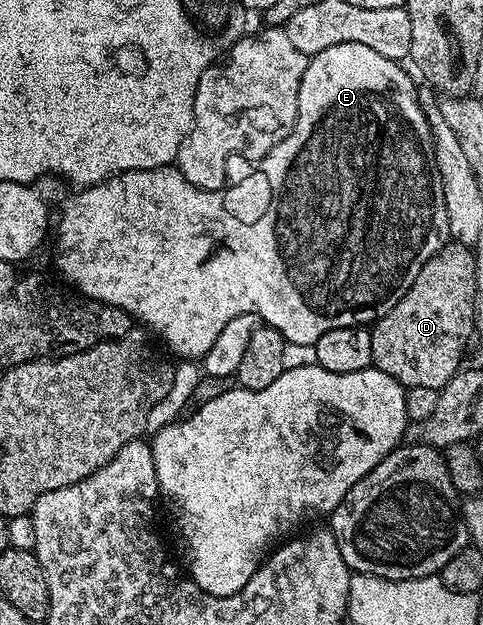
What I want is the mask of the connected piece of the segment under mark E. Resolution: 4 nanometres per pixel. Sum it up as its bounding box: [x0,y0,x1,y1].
[56,43,450,359]

